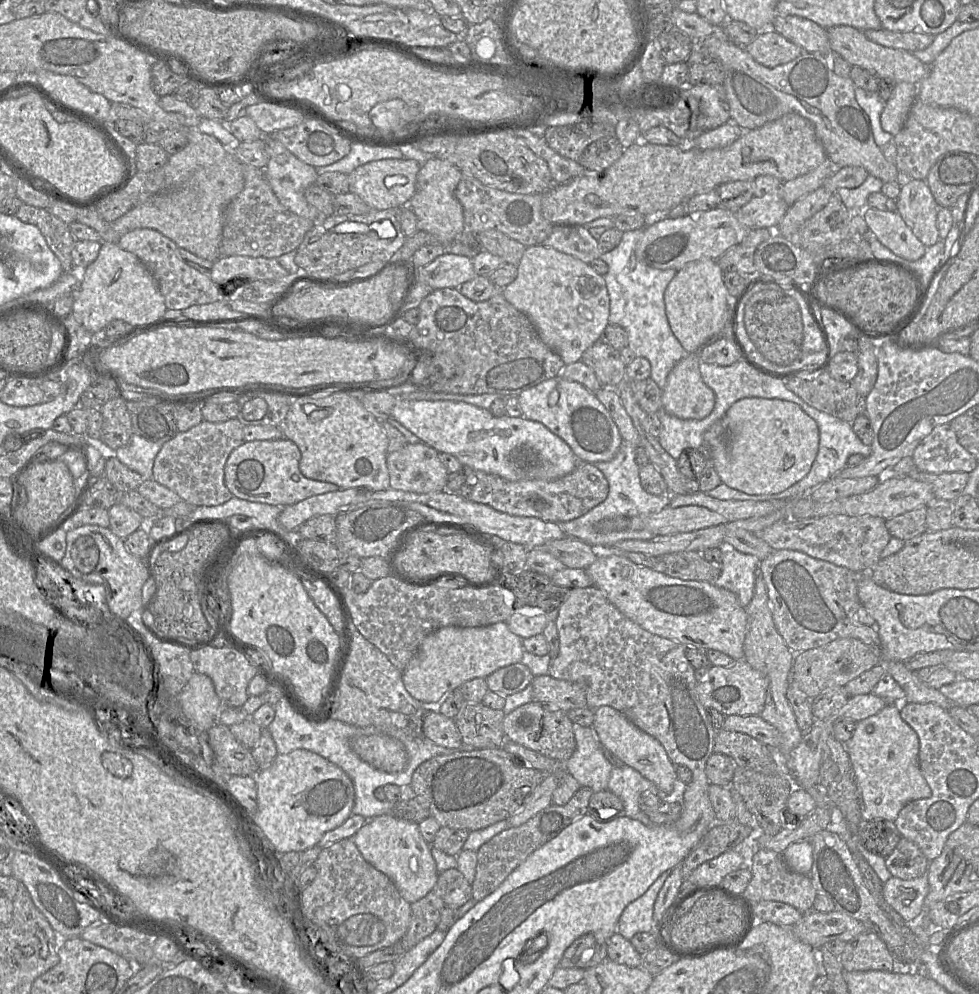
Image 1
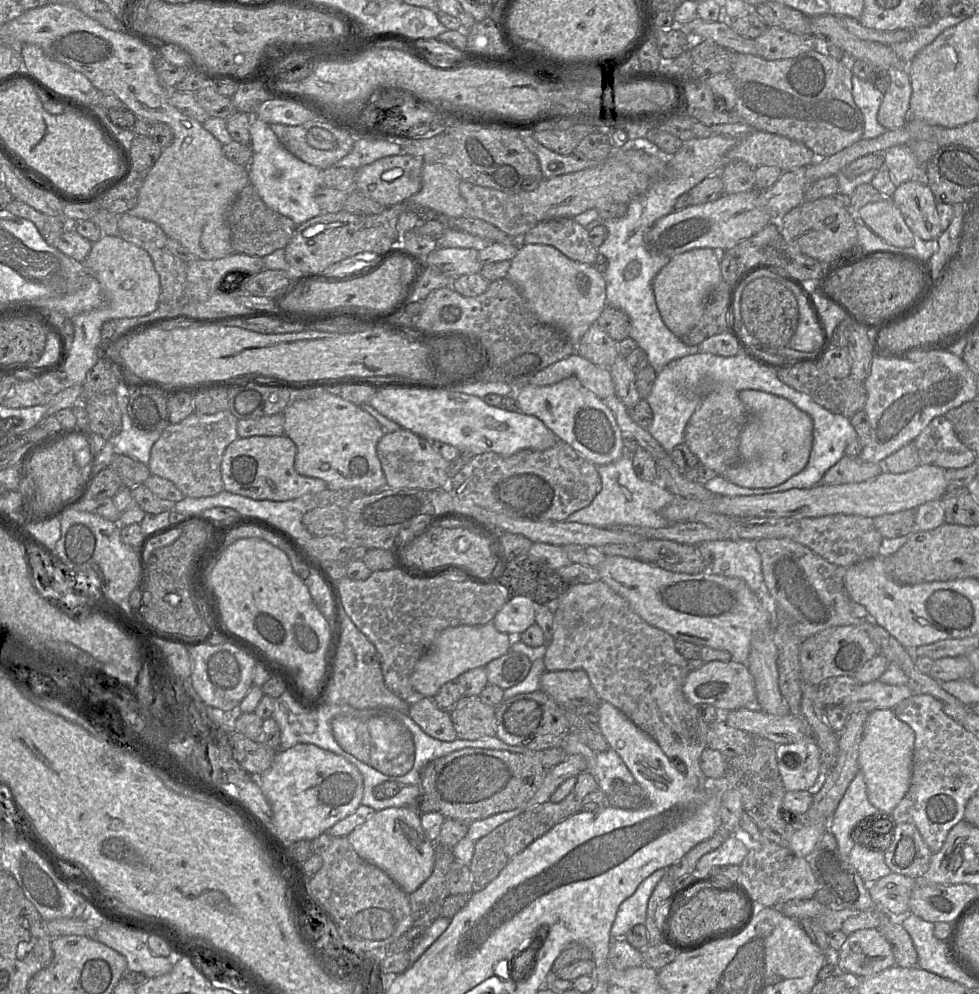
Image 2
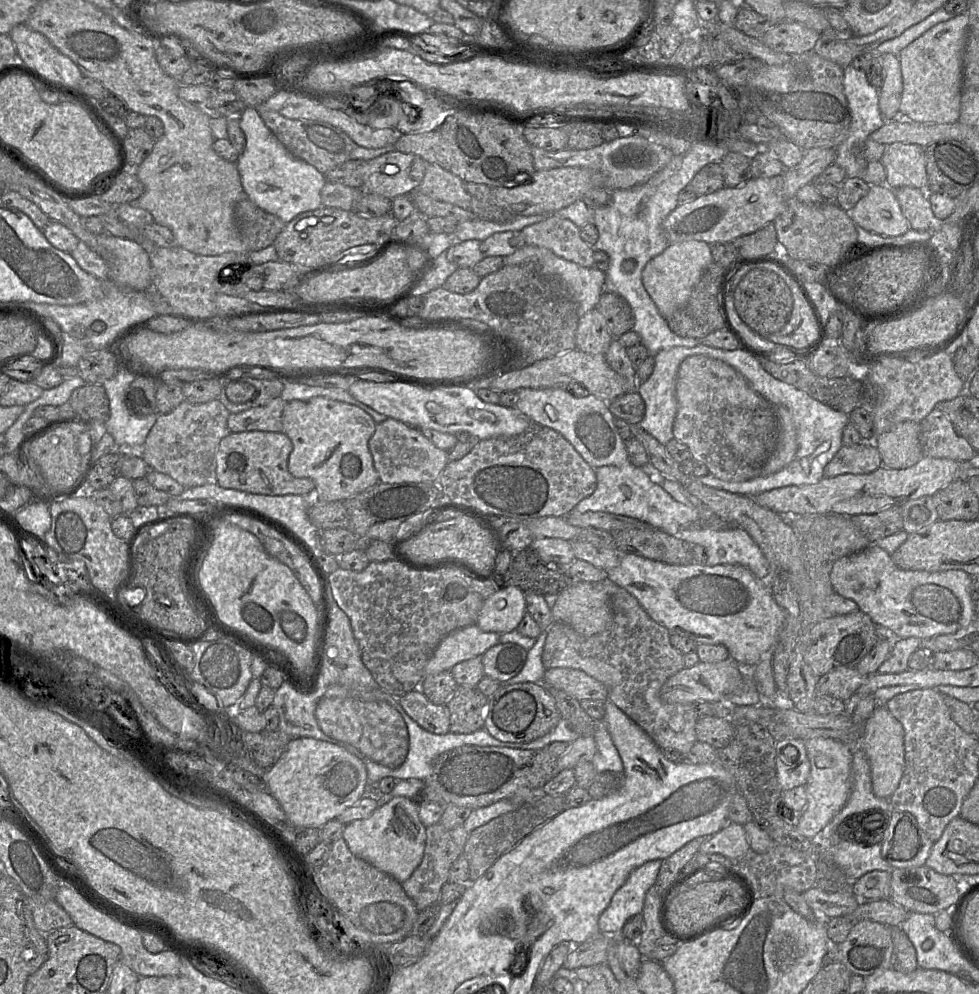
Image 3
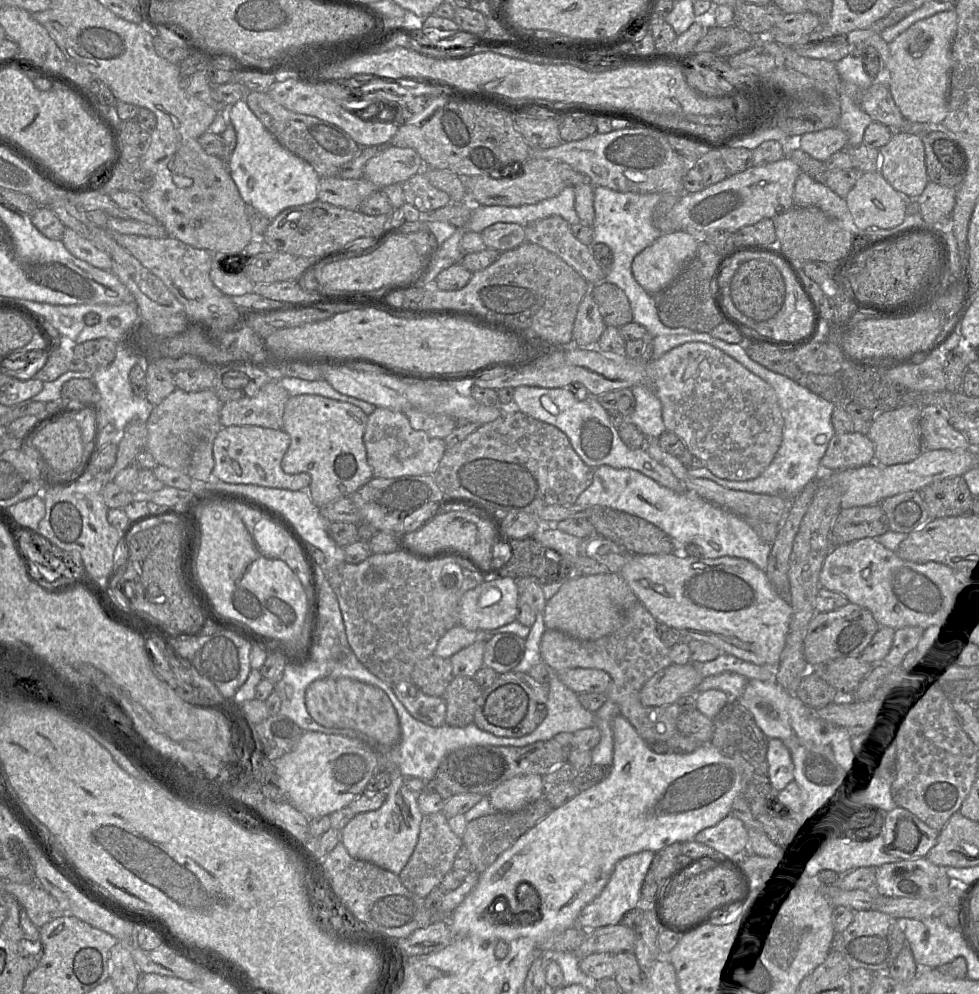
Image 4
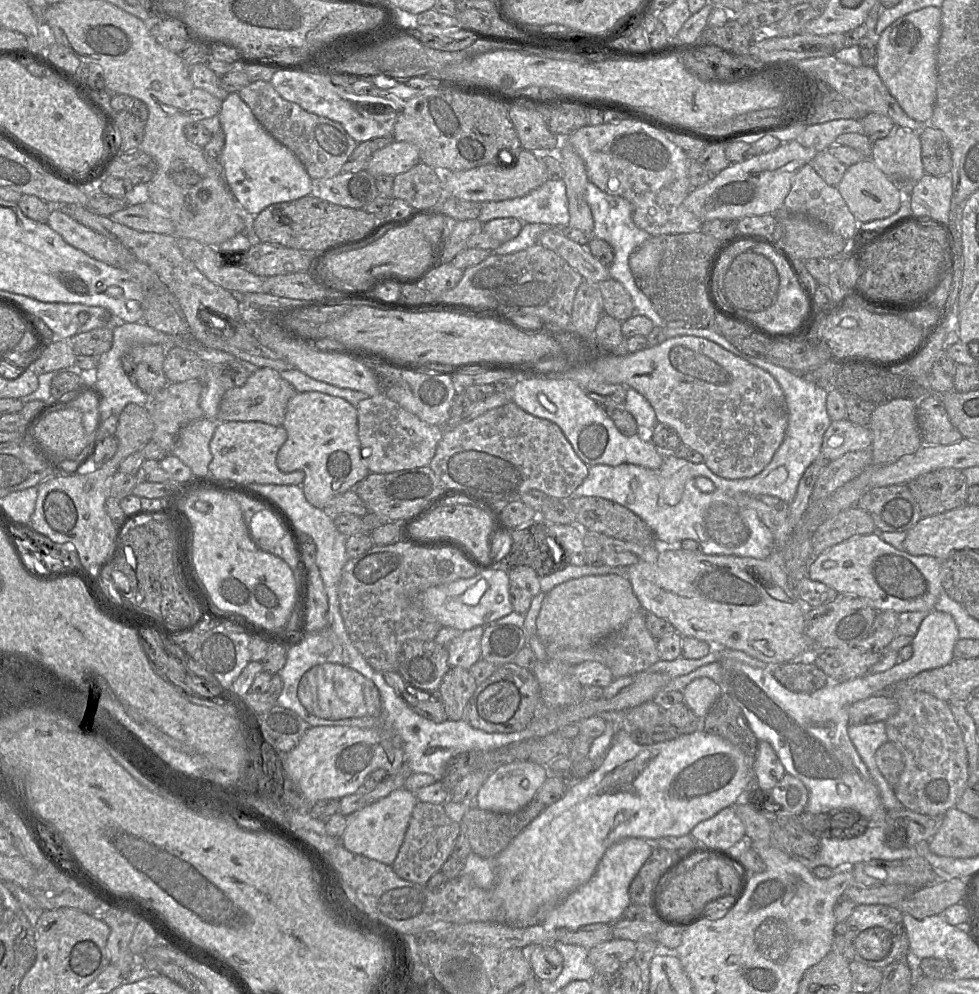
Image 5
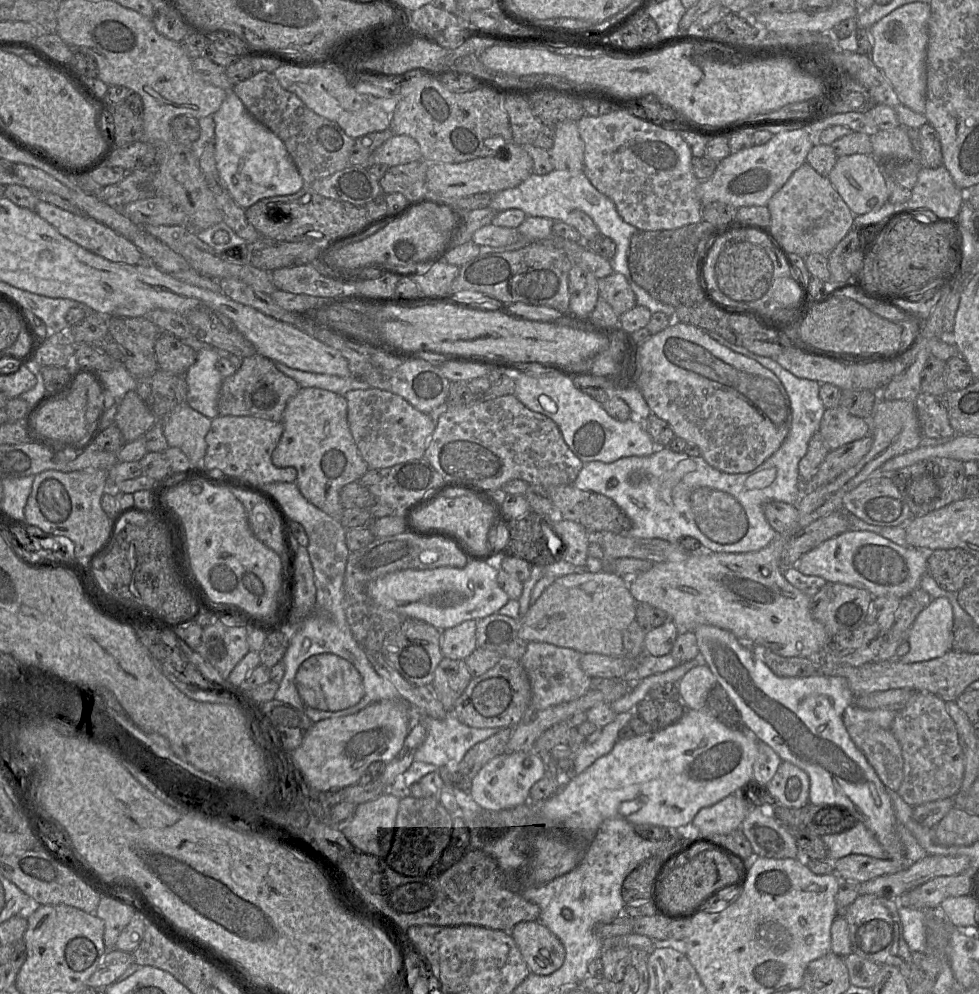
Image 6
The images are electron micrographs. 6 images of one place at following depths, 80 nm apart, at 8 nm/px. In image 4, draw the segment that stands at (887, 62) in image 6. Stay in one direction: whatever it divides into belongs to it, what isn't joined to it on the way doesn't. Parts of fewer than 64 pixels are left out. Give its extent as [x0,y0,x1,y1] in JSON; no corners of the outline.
[888,10,957,125]

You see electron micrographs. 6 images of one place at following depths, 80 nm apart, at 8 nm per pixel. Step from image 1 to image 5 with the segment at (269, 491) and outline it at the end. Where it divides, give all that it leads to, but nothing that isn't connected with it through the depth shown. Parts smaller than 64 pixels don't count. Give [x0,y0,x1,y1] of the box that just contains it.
[207,421,305,486]

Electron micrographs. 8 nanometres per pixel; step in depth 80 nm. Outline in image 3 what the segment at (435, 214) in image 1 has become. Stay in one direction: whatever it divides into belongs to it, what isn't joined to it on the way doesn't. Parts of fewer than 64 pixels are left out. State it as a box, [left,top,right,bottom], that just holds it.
[419,164,471,210]

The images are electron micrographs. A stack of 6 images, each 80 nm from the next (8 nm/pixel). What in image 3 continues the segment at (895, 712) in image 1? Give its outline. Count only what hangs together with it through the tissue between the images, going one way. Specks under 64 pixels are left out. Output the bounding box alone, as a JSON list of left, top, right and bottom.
[862,706,905,799]

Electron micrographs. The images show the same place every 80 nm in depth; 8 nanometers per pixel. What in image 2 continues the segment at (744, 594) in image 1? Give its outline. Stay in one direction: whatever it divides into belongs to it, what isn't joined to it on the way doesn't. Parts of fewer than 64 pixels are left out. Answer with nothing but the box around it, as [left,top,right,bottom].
[705,539,769,603]

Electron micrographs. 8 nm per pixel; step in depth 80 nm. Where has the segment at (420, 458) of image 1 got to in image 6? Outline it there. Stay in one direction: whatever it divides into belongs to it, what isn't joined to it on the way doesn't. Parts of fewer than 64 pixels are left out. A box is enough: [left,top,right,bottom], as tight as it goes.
[344,388,435,469]

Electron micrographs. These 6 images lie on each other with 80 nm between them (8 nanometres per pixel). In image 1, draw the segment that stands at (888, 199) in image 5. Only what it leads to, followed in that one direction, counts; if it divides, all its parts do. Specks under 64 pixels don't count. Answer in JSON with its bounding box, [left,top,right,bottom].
[863,206,926,261]

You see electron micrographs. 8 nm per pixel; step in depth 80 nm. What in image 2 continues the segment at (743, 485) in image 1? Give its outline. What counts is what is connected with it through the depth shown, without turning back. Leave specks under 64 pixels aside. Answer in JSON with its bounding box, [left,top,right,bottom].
[721,390,813,488]

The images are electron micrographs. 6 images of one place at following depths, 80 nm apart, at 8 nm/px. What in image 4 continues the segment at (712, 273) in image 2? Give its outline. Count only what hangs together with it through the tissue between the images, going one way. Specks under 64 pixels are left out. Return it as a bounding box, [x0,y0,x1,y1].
[632,231,701,295]

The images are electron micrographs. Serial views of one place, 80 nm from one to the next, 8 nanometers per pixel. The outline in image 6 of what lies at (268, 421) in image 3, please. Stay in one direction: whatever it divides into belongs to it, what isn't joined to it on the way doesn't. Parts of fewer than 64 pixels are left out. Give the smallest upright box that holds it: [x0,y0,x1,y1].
[218,353,299,422]

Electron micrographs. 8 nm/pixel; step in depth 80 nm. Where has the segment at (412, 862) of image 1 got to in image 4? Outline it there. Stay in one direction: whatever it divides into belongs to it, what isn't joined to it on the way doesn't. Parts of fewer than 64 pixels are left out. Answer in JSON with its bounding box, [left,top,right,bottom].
[341,768,423,876]

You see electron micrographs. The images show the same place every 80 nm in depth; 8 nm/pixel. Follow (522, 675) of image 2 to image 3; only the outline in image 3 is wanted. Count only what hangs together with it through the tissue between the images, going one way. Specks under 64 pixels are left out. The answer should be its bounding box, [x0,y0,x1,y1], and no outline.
[482,642,527,683]

